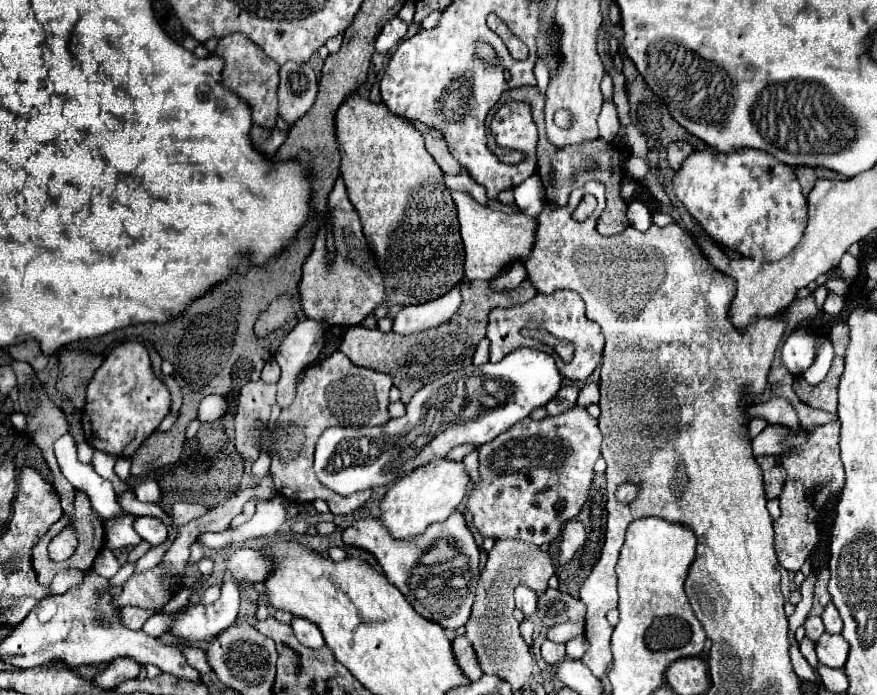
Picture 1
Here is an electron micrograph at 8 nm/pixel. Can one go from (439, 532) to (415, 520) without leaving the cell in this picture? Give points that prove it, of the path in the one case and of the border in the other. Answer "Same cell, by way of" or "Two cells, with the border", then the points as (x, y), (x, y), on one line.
Two cells, with the border (394, 538), (396, 538), (397, 540), (410, 540), (414, 537), (422, 536), (431, 524), (434, 524), (435, 522), (444, 522), (456, 510)

